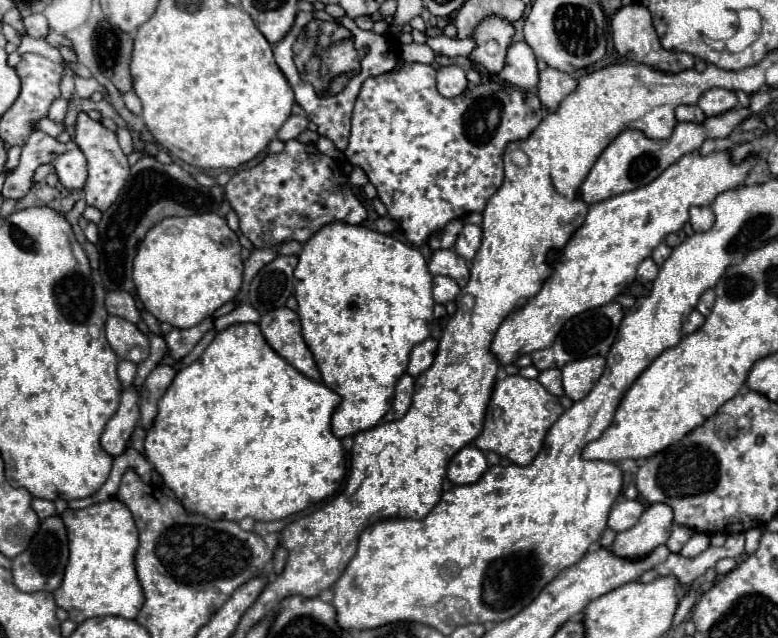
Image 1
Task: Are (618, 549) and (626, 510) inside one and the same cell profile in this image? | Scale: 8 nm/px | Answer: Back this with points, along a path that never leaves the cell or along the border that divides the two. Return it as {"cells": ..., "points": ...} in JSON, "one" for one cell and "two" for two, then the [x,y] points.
{"cells":"two","points":[[617,533],[622,533],[634,527],[641,518],[641,515],[646,511],[646,505]]}

